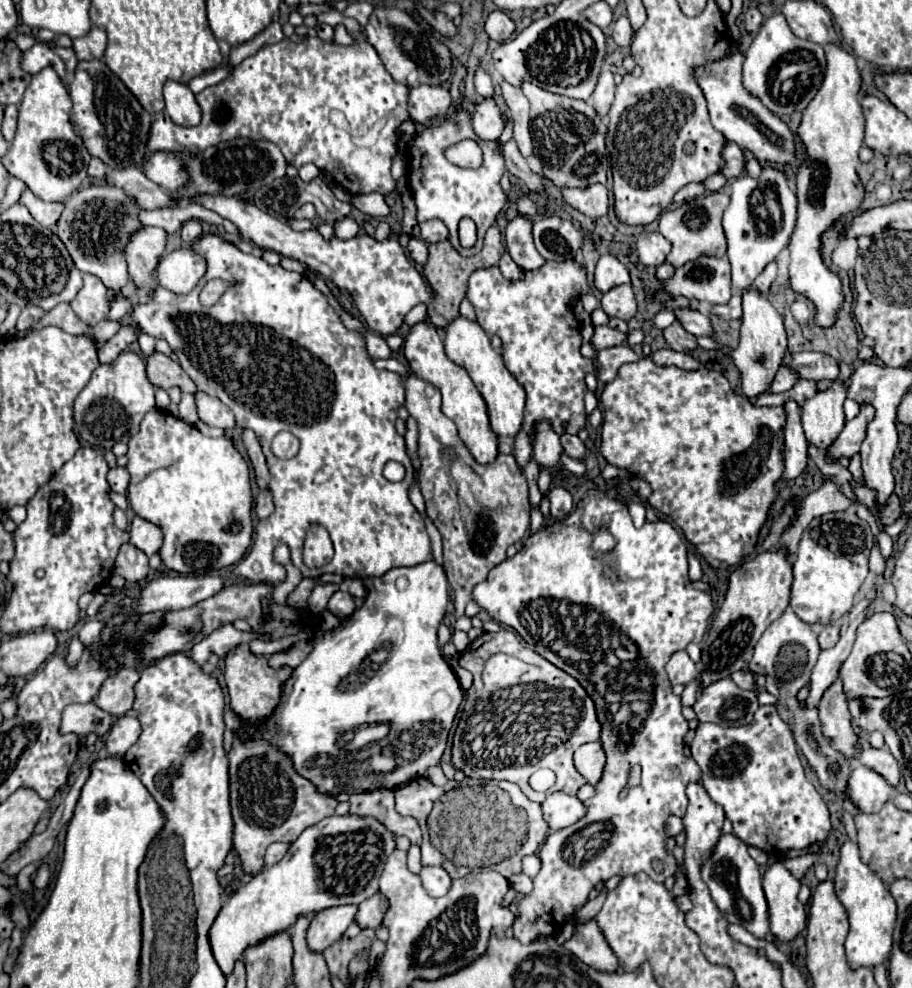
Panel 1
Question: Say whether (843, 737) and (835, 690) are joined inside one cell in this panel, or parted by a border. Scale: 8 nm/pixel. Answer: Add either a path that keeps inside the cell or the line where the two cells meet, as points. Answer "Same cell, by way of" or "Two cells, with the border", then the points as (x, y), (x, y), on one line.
Same cell, by way of (839, 714)

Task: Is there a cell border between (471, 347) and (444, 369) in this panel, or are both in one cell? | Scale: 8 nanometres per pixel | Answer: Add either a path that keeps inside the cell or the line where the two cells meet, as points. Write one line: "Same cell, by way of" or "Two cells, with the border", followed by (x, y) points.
Two cells, with the border (442, 335), (446, 355), (454, 363), (466, 369), (476, 389), (484, 398), (488, 408), (490, 427), (494, 432)

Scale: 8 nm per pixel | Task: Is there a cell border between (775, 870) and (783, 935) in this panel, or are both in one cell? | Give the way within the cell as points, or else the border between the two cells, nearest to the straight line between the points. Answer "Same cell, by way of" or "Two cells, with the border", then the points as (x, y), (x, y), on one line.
Same cell, by way of (787, 886), (781, 931)

